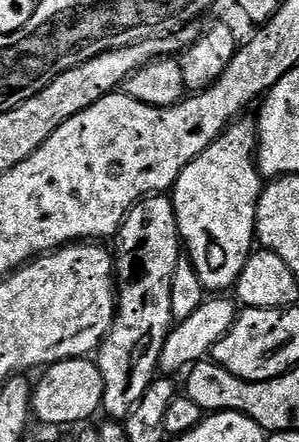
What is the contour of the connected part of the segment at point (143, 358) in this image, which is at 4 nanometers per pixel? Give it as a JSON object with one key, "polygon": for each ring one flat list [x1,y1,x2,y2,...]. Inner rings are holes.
{"polygon":[[150,195,148,197,142,197,121,224,121,231,117,243,117,249,115,248,115,312,113,315,113,325,109,329,109,334,101,340,101,347,95,354,95,360,99,371,103,375,101,409,105,413,104,416,115,421,124,422,126,415,139,403,139,399,143,399,143,391,147,391,147,387,158,376,163,343,167,339,171,326,174,324,173,316,171,315,171,275,175,275,175,267,183,255,183,246,181,244,181,236,177,230,177,220,175,219,175,207,173,206,172,196]]}

